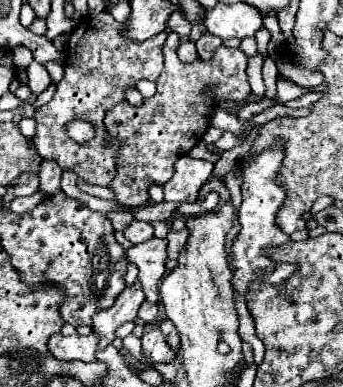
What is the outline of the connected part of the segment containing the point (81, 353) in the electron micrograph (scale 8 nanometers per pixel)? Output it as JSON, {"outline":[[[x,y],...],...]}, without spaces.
{"outline":[[[58,332],[50,336],[48,352],[62,362],[72,362],[72,360],[92,362],[92,356],[96,354],[96,336],[92,334],[80,336],[76,332],[72,336],[64,336]]]}

